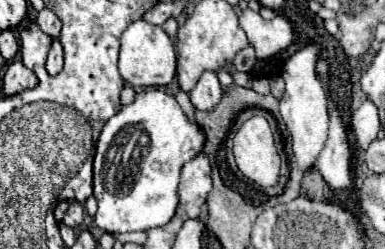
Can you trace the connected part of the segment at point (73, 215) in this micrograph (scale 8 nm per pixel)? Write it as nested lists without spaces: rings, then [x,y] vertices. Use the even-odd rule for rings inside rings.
[[[70,203],[70,207],[68,207],[62,223],[68,225],[68,227],[72,227],[72,229],[78,227],[82,223],[82,205],[80,203]]]

